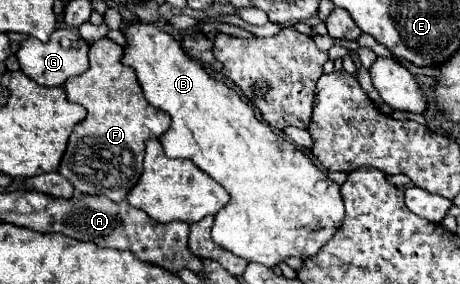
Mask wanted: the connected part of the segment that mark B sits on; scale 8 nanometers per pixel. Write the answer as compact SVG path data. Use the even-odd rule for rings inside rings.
M132 18L124 30L126 46L122 54L124 66L134 68L144 98L154 106L170 114L172 124L160 136L164 154L170 158L192 160L202 172L224 186L230 194L230 202L220 208L212 226L212 240L228 248L232 254L246 258L248 262L260 262L274 268L288 256L310 258L314 256L336 232L344 218L344 202L340 186L332 182L296 144L278 136L268 124L256 118L254 110L238 96L238 92L224 82L212 78L206 68L192 60L170 34L152 24L144 24Z

